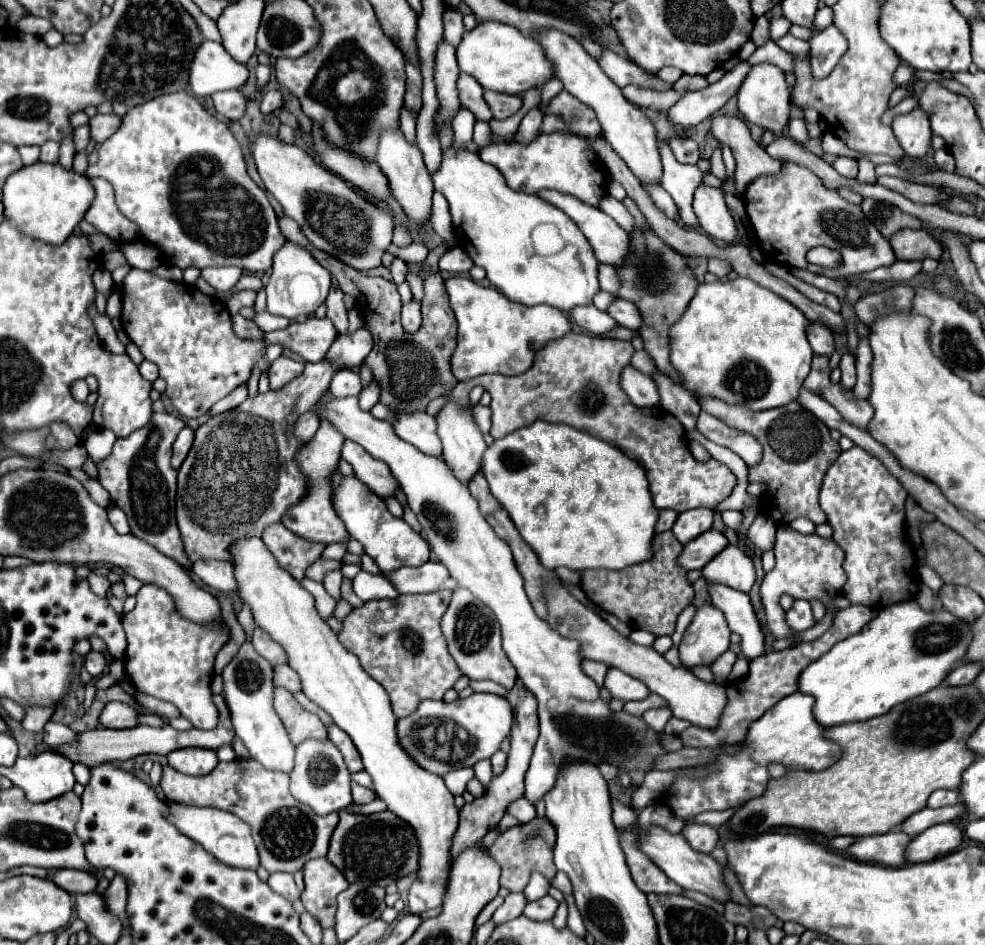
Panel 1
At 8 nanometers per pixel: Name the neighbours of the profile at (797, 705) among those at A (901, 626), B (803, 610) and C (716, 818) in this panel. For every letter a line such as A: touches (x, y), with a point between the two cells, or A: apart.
A: touches (813, 707)
B: apart
C: touches (715, 810)

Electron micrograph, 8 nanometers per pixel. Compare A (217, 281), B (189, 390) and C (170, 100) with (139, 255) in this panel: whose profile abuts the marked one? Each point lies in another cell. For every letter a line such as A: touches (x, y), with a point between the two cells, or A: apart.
A: apart
B: touches (141, 269)
C: touches (152, 245)

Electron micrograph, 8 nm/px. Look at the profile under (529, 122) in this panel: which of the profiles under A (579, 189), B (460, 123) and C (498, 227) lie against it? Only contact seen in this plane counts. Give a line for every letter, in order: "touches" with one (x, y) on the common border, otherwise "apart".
A: touches (526, 142)
B: apart
C: apart

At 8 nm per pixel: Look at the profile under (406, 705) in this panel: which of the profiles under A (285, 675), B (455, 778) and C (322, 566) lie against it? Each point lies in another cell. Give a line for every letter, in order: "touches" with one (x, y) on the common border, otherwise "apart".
A: apart
B: apart
C: apart

